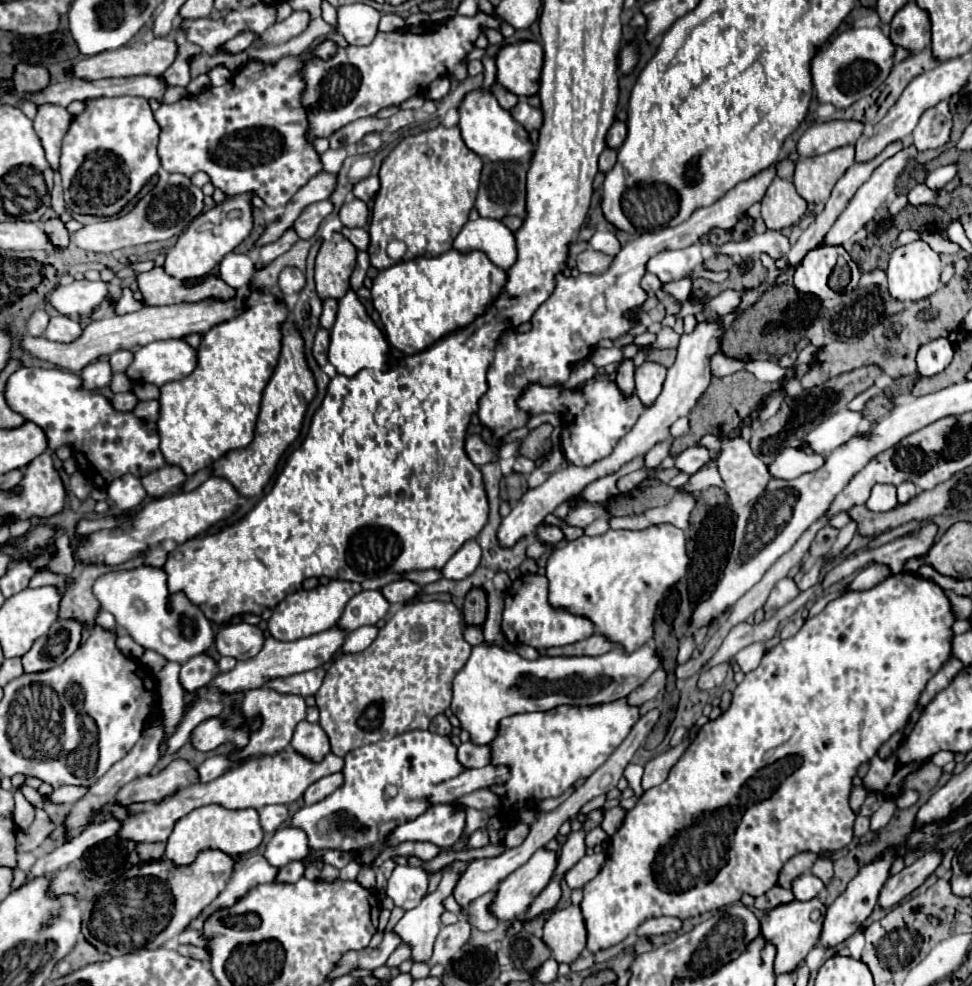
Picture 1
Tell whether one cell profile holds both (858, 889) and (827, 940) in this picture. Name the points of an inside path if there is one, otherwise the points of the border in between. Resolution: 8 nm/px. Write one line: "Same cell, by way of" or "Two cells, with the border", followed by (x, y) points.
Same cell, by way of (845, 915)

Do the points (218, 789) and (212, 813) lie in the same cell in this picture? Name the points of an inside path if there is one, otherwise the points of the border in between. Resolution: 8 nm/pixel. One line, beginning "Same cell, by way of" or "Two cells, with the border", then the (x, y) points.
Two cells, with the border (166, 843), (177, 820), (183, 818), (185, 814), (189, 814), (195, 808), (200, 808), (207, 804), (220, 804), (231, 810), (254, 808), (258, 811)

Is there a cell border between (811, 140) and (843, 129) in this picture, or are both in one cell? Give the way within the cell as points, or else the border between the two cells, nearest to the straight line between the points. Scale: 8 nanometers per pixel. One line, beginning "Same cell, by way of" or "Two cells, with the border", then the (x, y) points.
Same cell, by way of (827, 130)

